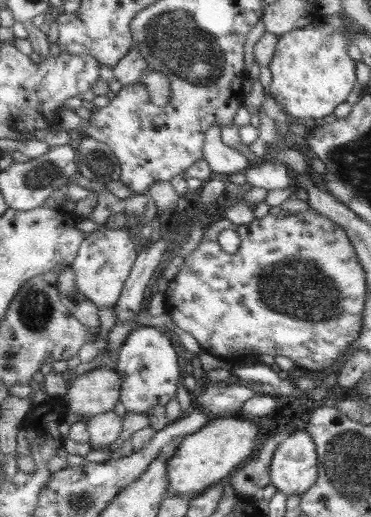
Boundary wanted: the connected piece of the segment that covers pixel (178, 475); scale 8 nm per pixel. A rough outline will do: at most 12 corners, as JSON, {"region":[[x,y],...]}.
{"region":[[208,420],[176,443],[170,494],[198,493],[236,471],[258,429]]}

